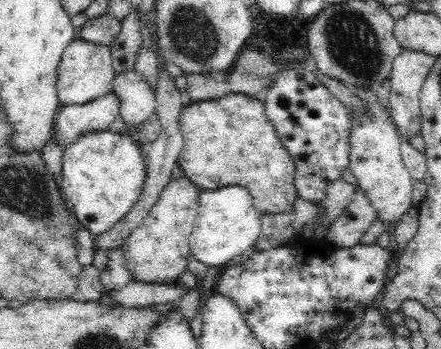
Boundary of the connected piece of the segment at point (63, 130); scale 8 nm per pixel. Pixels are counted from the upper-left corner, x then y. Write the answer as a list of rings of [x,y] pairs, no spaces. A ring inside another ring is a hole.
[[[114,92],[100,96],[86,104],[61,106],[56,123],[56,139],[67,147],[77,136],[85,132],[106,130],[118,118],[120,96]]]

